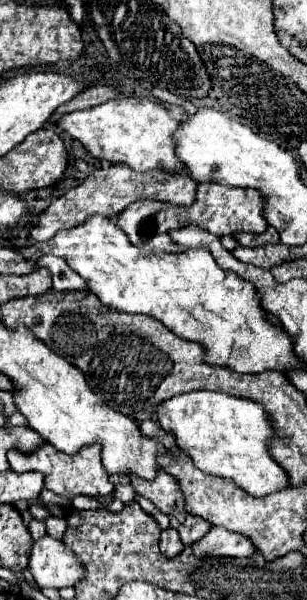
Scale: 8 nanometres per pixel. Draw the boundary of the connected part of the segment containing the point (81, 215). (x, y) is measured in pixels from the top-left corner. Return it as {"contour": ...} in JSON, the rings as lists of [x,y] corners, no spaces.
{"contour":[[[111,165],[107,169],[97,169],[85,183],[69,189],[61,201],[55,199],[53,203],[39,215],[39,221],[35,227],[29,229],[29,237],[35,241],[47,241],[51,239],[57,231],[61,229],[71,229],[81,223],[85,223],[91,215],[103,215],[103,217],[113,217],[121,213],[129,203],[141,201],[141,199],[151,199],[151,201],[163,201],[169,205],[193,205],[195,201],[195,191],[197,183],[189,179],[187,175],[169,175],[165,171],[147,171],[147,173],[137,173],[129,169],[127,165]]]}

